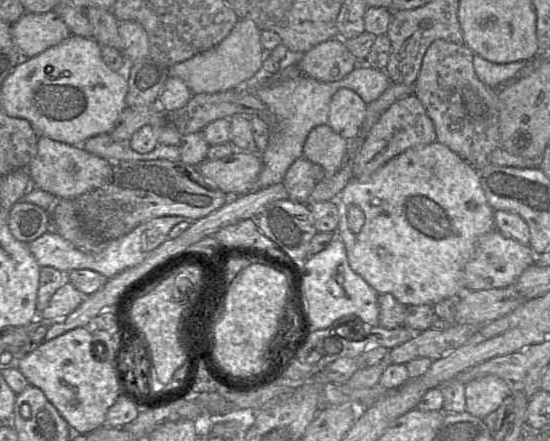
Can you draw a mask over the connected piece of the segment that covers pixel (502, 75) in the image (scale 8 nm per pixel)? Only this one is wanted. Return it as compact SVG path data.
M474 53L473 65L478 78L486 85L499 90L505 83L513 80L527 61L499 64L490 62Z

